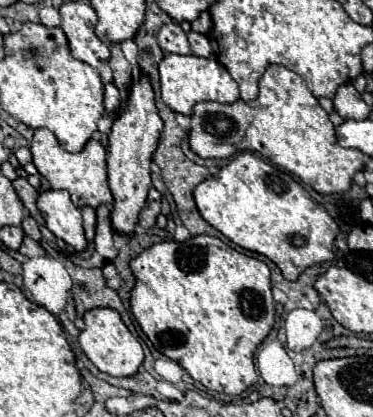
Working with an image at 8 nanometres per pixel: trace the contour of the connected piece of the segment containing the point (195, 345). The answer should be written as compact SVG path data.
M201 234L185 242L153 244L131 262L131 270L137 278L131 290L131 312L161 354L175 360L195 382L215 392L237 396L257 382L253 354L275 322L269 268L263 260L247 256L219 238Z

